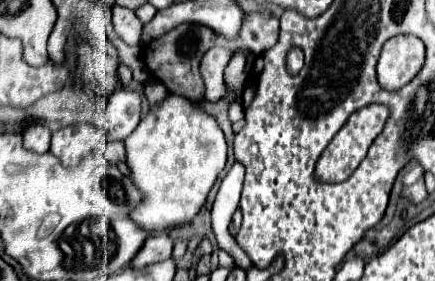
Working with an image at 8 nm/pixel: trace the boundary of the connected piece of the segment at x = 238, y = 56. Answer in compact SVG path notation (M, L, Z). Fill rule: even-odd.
M238 49L233 58L231 58L229 64L224 71L224 82L235 90L238 97L241 97L244 83L246 81L246 75L244 74L244 67L246 64L245 49Z

